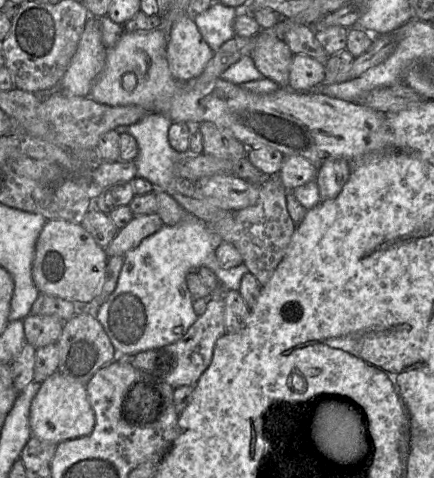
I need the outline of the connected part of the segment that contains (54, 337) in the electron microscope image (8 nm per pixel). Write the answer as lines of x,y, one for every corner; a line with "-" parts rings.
29,314
23,319
26,342
36,349
57,343
64,321
55,316

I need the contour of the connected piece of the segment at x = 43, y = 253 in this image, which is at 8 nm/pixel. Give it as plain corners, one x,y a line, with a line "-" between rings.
49,219
37,239
33,279
41,293
72,301
78,306
89,306
93,310
108,259
106,249
96,243
81,223

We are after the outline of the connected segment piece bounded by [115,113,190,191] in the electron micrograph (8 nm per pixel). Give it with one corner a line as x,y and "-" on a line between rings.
149,113
134,124
118,126
115,129
119,134
129,133
137,141
139,152
134,160
137,177
148,180
155,188
163,191
166,191
173,178
180,178
175,176
175,164
190,154
178,152
170,145
168,131
172,123
172,120
164,113

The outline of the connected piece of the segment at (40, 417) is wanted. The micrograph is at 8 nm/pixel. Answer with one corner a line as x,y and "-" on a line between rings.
54,373
41,383
30,408
32,436
53,444
88,435
94,427
95,416
92,410
86,385

